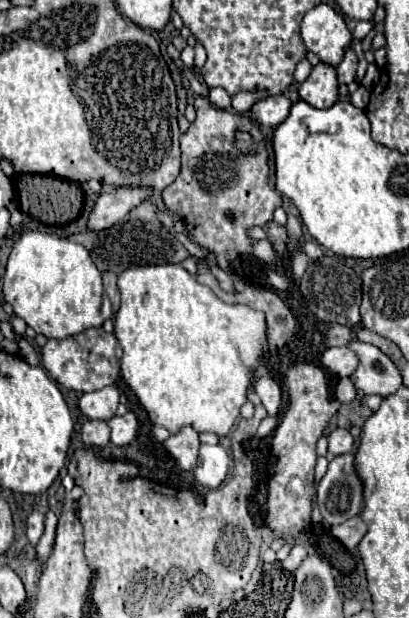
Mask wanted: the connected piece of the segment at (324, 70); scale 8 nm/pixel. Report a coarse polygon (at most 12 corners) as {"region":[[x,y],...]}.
{"region":[[320,63],[300,83],[302,101],[328,109],[338,101],[336,69]]}

